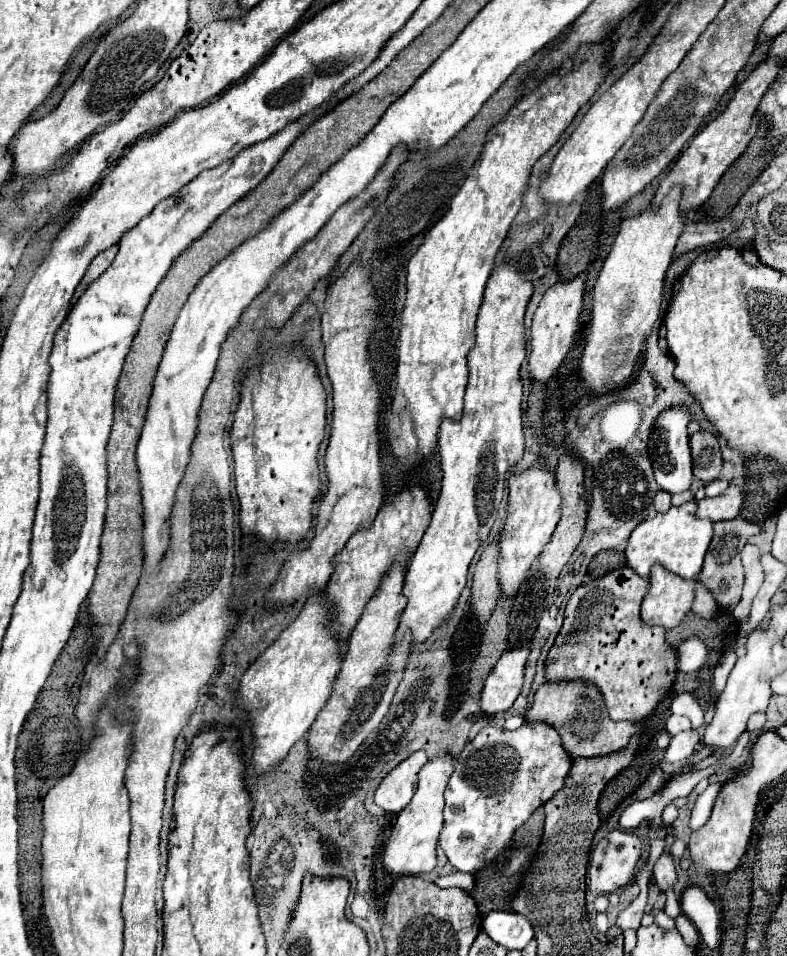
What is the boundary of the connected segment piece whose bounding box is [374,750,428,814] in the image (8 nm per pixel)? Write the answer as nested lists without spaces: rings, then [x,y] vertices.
[[[424,750],[410,754],[402,760],[394,770],[390,770],[380,786],[374,792],[374,804],[386,812],[400,812],[412,800],[416,784],[418,784],[418,770],[428,762]]]

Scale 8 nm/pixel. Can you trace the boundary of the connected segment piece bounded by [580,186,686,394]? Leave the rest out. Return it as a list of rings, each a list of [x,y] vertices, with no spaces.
[[[674,186],[658,206],[650,204],[640,214],[626,218],[620,224],[620,232],[608,258],[604,260],[602,272],[594,286],[592,324],[580,370],[584,382],[596,394],[622,388],[634,374],[642,344],[658,318],[664,298],[664,276],[672,262],[678,236],[686,224],[680,200],[682,190],[680,186]]]

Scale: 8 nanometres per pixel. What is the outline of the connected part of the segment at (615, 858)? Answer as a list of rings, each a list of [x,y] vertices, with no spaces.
[[[612,830],[608,832],[596,846],[592,846],[590,862],[588,862],[588,880],[590,890],[598,894],[612,894],[630,885],[634,881],[635,864],[642,856],[642,840],[640,836],[626,832],[626,830]]]

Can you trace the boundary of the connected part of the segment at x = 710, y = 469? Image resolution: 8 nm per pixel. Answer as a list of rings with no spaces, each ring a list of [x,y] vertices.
[[[694,432],[690,436],[690,450],[694,476],[698,476],[702,482],[716,480],[722,470],[722,452],[718,438],[712,432]]]

